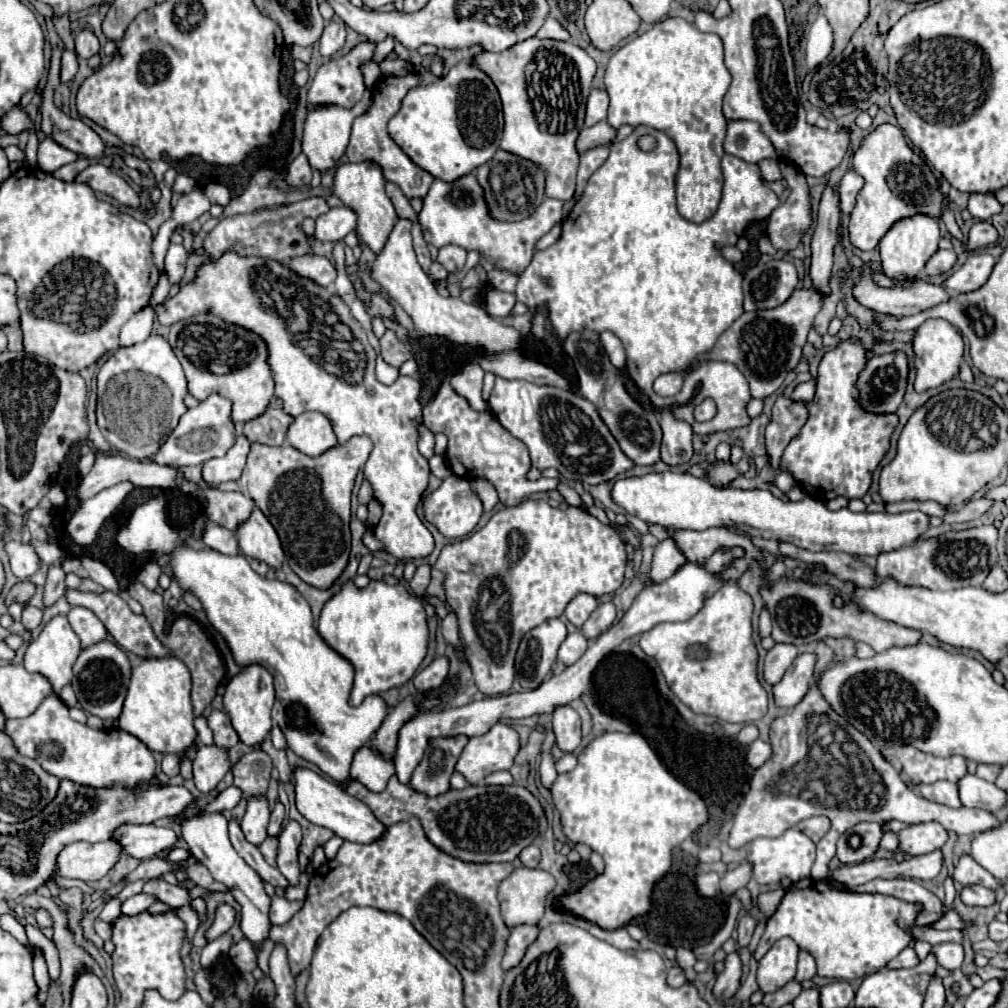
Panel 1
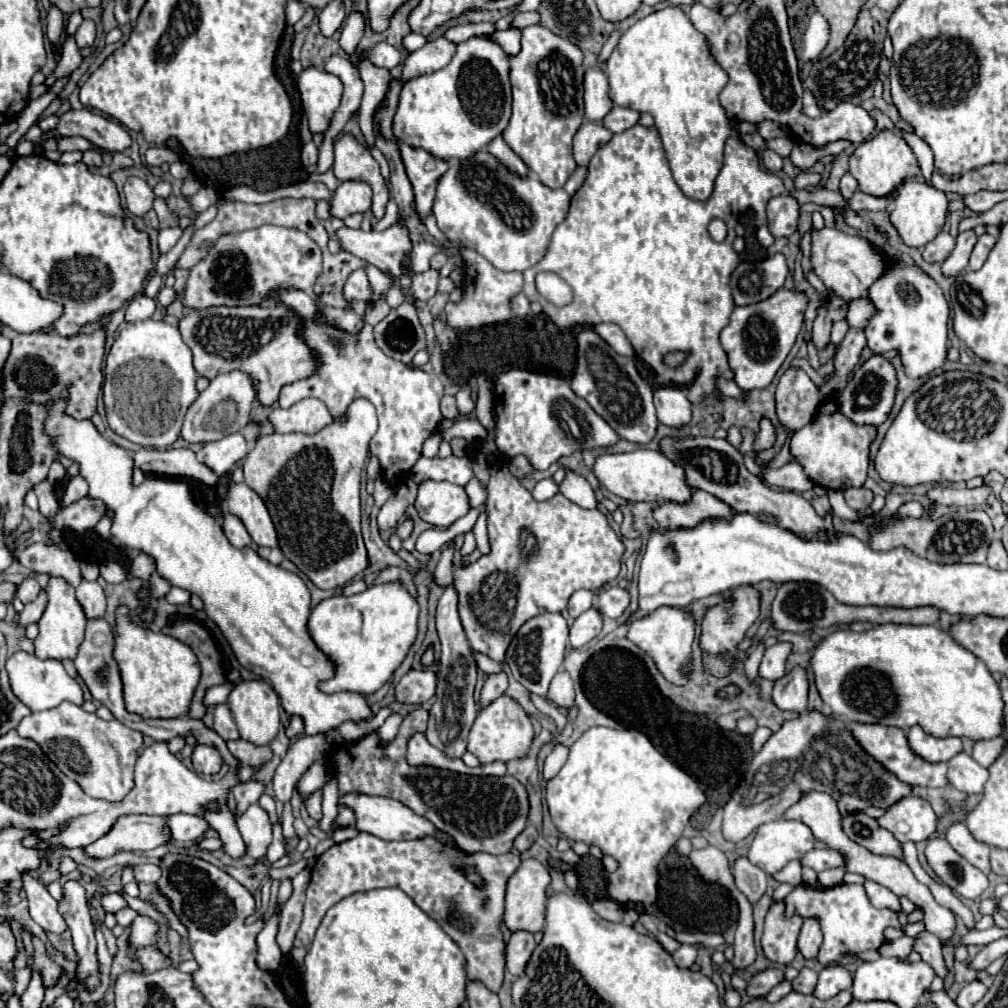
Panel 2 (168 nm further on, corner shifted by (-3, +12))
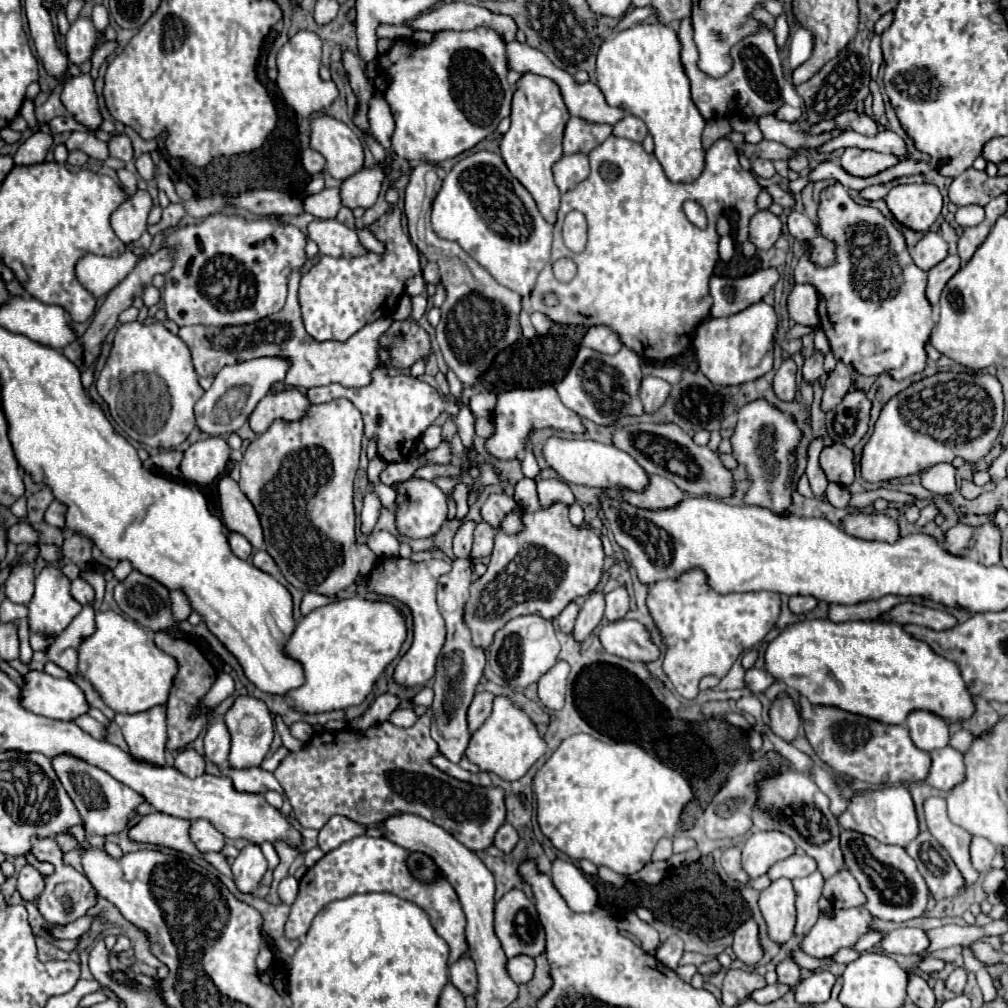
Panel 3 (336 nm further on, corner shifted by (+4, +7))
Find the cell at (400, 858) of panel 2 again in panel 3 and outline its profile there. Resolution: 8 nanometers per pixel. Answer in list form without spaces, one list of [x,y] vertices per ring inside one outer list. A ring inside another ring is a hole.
[[[360,835],[356,839],[350,839],[342,843],[338,849],[328,851],[314,867],[306,871],[306,875],[300,879],[300,893],[292,905],[292,917],[286,921],[284,937],[286,939],[302,939],[316,913],[336,901],[346,899],[354,893],[370,893],[370,891],[388,891],[400,899],[412,901],[418,907],[422,907],[432,921],[434,931],[448,943],[450,947],[450,965],[456,963],[460,957],[468,957],[468,943],[464,937],[464,911],[460,909],[460,901],[456,897],[454,887],[440,875],[436,875],[432,881],[418,881],[412,877],[406,859],[410,851],[398,847],[396,843],[384,839],[384,837],[366,837]]]

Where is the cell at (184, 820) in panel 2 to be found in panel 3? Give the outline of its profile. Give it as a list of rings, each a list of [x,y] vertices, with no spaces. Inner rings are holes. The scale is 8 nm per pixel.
[[[196,819],[192,821],[192,843],[200,851],[220,851],[224,847],[224,835],[218,833],[210,821]]]

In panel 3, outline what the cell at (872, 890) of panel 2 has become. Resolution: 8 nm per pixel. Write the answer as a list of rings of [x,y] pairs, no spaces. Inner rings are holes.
[[[840,871],[824,883],[822,893],[834,907],[860,907],[864,905],[864,893],[860,893],[860,885],[848,871]]]

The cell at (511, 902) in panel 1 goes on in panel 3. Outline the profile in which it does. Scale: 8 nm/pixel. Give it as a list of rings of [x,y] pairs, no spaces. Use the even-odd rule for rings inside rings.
[[[510,889],[496,903],[494,929],[506,957],[544,953],[544,929],[534,903],[522,889]]]

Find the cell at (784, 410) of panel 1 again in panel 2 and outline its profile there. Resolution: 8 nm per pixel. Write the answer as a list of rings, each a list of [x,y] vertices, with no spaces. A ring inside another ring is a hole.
[[[787,368],[779,378],[777,416],[789,430],[799,430],[809,424],[819,408],[819,388],[801,368]]]

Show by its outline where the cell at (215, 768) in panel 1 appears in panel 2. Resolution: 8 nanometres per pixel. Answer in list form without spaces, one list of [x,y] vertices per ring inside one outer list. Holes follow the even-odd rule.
[[[195,746],[193,754],[191,754],[191,760],[193,760],[193,768],[195,772],[203,772],[203,774],[215,774],[219,772],[223,760],[219,760],[219,752],[215,752],[215,748],[211,746]]]

